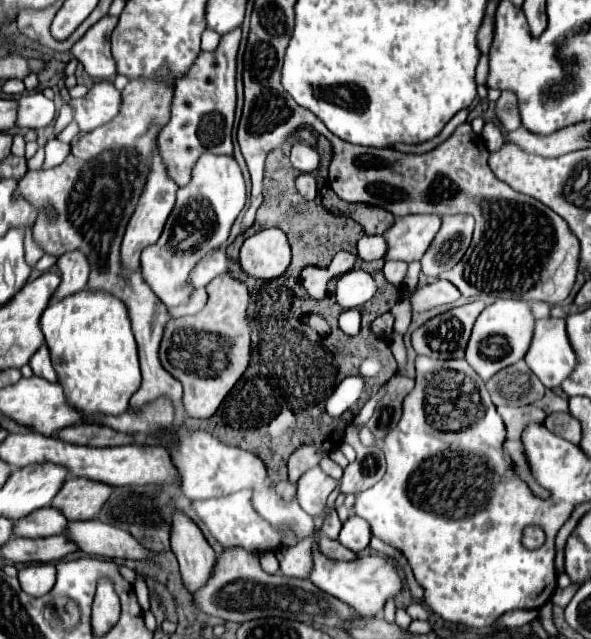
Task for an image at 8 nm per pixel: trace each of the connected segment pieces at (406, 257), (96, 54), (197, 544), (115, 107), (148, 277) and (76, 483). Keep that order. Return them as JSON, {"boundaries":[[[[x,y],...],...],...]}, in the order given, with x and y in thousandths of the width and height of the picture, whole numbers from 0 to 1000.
{"boundaries":[[[[739,336],[668,340],[665,352],[648,368],[655,377],[655,396],[648,405],[685,412],[709,408],[739,368],[743,352],[746,343]]],[[[174,27],[164,33],[124,74],[120,83],[134,92],[144,111],[161,124],[191,124],[198,117],[195,95],[188,89],[184,55],[198,39],[198,27]]],[[[293,800],[289,859],[303,878],[310,912],[320,925],[347,915],[364,884],[364,862],[354,856],[337,822],[316,806]]],[[[164,127],[140,155],[120,155],[137,205],[157,205],[184,192],[205,171],[205,142],[191,127]]],[[[343,239],[323,268],[320,290],[299,299],[296,324],[283,340],[269,377],[239,399],[239,430],[283,480],[299,480],[316,471],[323,459],[323,446],[316,443],[320,424],[340,402],[384,377],[387,358],[415,324],[415,315],[415,280],[394,243]]],[[[117,746],[86,784],[86,793],[103,797],[113,815],[157,812],[171,790],[184,781],[188,762],[144,746]]]]}

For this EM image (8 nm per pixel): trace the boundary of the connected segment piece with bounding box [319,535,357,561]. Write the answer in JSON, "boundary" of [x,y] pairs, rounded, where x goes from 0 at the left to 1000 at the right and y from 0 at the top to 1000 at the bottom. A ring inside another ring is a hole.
{"boundary":[[[550,837],[540,844],[540,856],[543,856],[543,865],[550,865],[553,872],[570,875],[570,878],[597,878],[597,875],[604,875],[604,869],[597,862],[591,862],[584,853],[577,853],[574,847],[563,847],[563,844],[550,840]]]}

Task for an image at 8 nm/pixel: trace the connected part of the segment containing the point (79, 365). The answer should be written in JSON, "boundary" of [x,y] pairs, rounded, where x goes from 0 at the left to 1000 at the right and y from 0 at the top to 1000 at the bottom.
{"boundary":[[[140,452],[130,462],[110,465],[103,471],[86,471],[69,493],[69,515],[86,552],[86,568],[96,584],[96,596],[110,612],[110,624],[120,637],[130,637],[140,646],[140,662],[151,662],[151,656],[161,653],[157,646],[198,653],[215,643],[222,618],[239,603],[239,581],[218,487],[212,474],[205,474],[205,468],[181,462],[178,455],[154,459]]]}

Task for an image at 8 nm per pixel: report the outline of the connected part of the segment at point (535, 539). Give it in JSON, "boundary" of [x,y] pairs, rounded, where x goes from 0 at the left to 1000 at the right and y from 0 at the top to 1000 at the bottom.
{"boundary":[[[893,823],[885,831],[885,853],[893,859],[907,859],[920,851],[922,836],[919,829],[909,823]]]}

